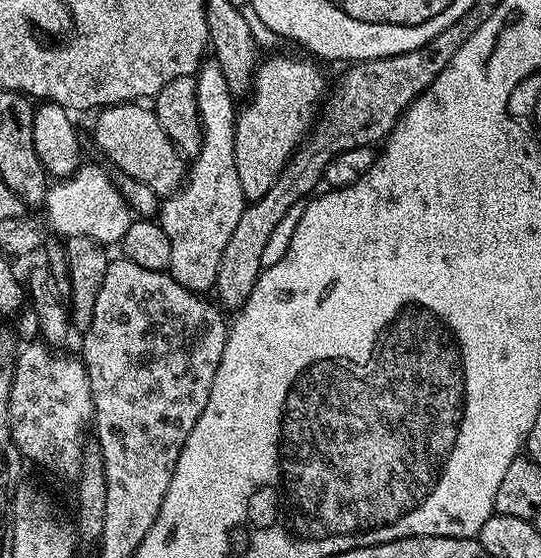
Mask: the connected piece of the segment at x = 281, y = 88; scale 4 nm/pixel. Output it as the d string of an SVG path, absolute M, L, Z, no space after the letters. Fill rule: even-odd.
M297 56L262 59L253 73L251 91L245 100L249 101L240 105L235 126L235 170L239 170L239 186L243 186L246 201L263 198L263 194L271 190L275 178L279 178L279 174L289 164L293 153L301 147L318 119L319 105L327 96L327 84L325 88L325 76L316 68L318 65L312 59L304 59L300 60Z

